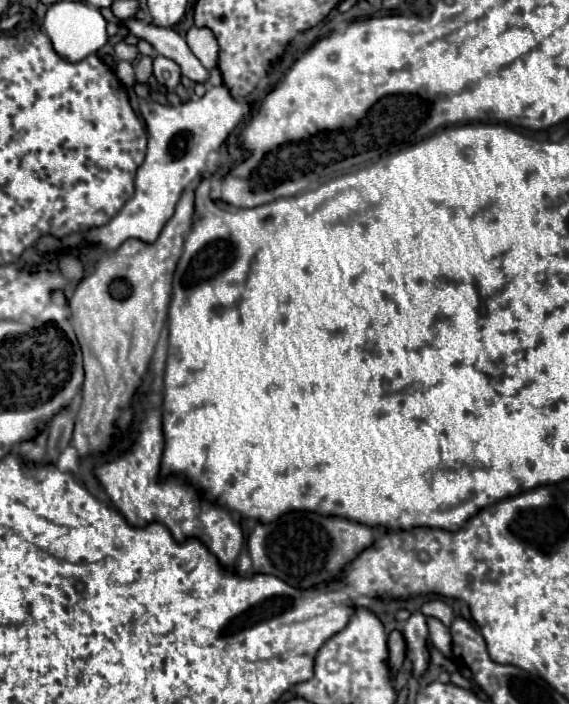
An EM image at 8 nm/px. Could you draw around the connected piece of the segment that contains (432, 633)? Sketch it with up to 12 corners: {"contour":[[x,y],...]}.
{"contour":[[427,619],[429,639],[443,655],[451,655],[451,633],[439,619]]}

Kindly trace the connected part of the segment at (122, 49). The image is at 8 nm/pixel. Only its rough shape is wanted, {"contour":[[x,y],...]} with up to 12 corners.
{"contour":[[125,41],[114,46],[115,59],[133,61],[137,47]]}

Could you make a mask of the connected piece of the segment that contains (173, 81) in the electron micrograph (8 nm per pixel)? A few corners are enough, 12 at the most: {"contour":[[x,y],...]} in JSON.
{"contour":[[157,55],[153,75],[159,85],[175,89],[181,69],[175,61]]}

